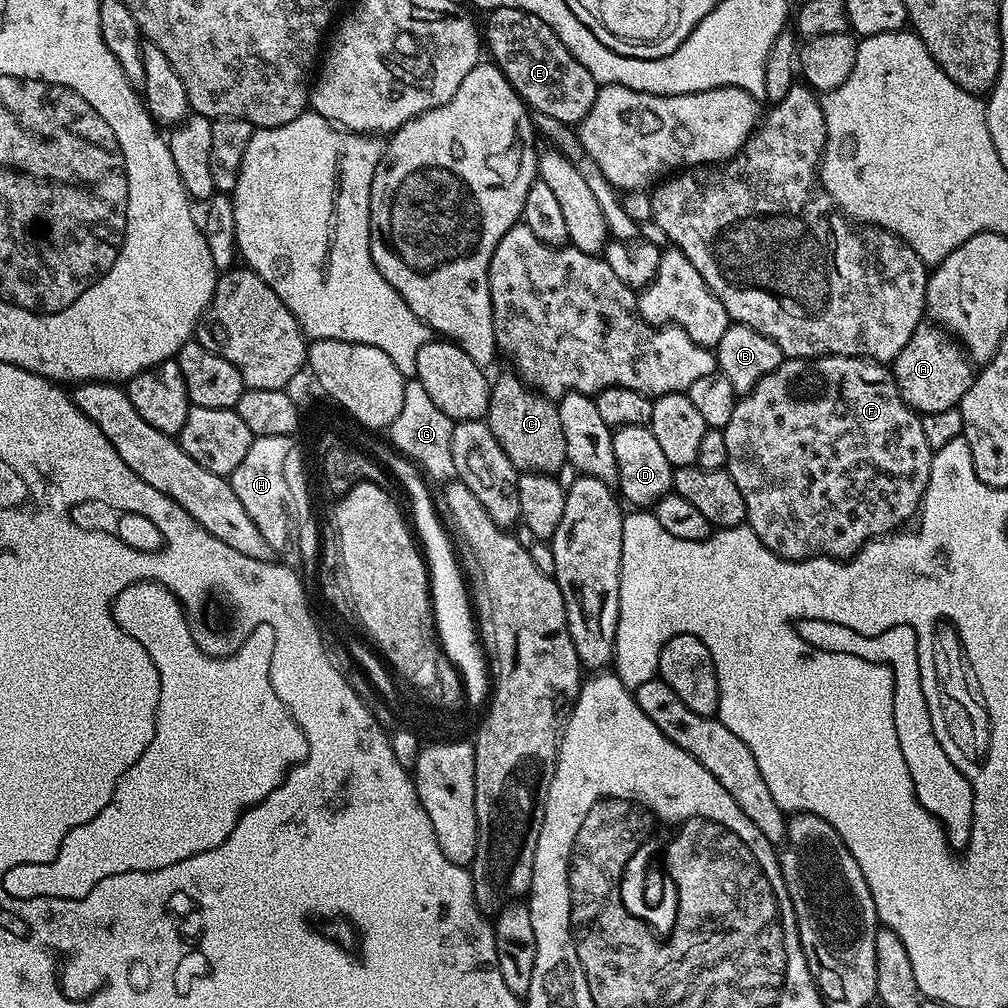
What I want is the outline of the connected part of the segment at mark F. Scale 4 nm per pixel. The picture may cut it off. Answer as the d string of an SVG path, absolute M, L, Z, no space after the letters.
M814 356L810 360L798 360L795 358L786 358L781 364L777 366L770 374L763 376L759 382L756 383L752 389L743 393L737 399L734 406L734 415L731 416L728 425L722 429L724 437L726 438L726 454L728 455L728 462L726 470L734 478L734 482L738 486L738 490L742 490L742 498L746 502L746 514L748 515L746 524L747 527L754 530L754 534L758 534L758 538L771 552L778 554L785 560L809 560L812 556L831 556L833 558L851 558L859 552L863 544L868 541L876 539L878 536L887 536L897 530L903 529L904 524L908 519L917 515L920 501L924 499L924 491L928 485L928 475L930 474L930 466L932 465L932 453L934 451L933 445L928 445L928 436L924 433L924 424L921 413L914 411L914 409L900 397L900 391L896 385L896 378L892 374L892 369L887 363L870 360L867 356Z

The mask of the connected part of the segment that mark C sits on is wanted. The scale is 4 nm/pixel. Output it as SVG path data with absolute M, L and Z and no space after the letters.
M507 371L497 380L493 379L488 389L488 429L494 434L498 446L506 450L506 458L510 458L521 473L559 473L559 468L568 464L568 455L557 405L521 380L515 371Z

